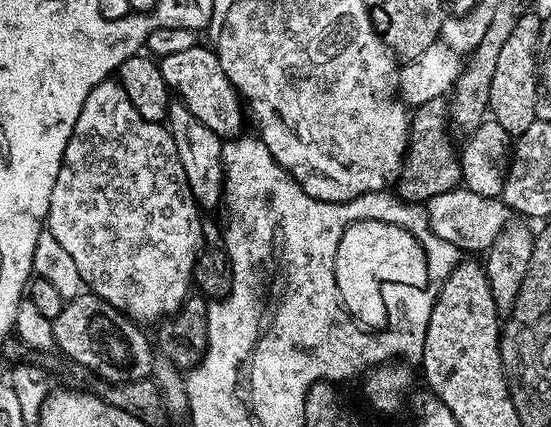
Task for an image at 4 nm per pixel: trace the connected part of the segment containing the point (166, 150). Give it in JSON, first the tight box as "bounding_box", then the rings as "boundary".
{"bounding_box":[48,78,204,322],"boundary":[[[108,78],[100,82],[84,98],[84,110],[80,110],[80,118],[76,118],[76,126],[72,130],[72,138],[68,138],[68,146],[64,150],[64,158],[60,166],[60,174],[56,174],[56,186],[52,186],[52,202],[48,217],[48,230],[68,250],[68,254],[76,262],[76,270],[80,270],[80,278],[83,285],[95,296],[104,298],[114,308],[121,308],[131,320],[154,320],[158,322],[167,314],[177,312],[178,307],[191,295],[194,284],[194,264],[198,260],[198,253],[204,247],[202,239],[203,217],[200,215],[198,203],[194,200],[192,190],[188,186],[188,178],[184,178],[184,166],[180,166],[180,154],[176,154],[176,142],[172,142],[169,127],[148,122],[140,118],[140,114],[132,102],[128,102],[128,96],[124,94],[122,85],[117,79]]]}

